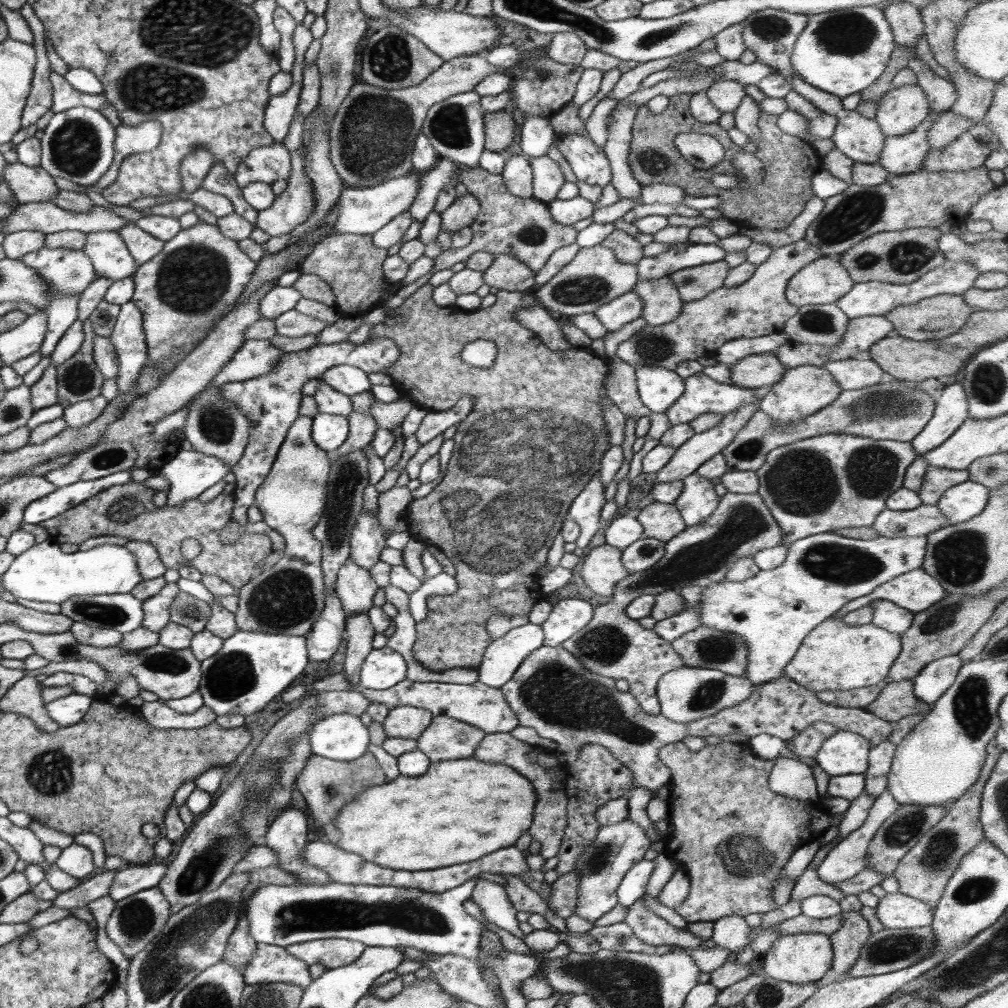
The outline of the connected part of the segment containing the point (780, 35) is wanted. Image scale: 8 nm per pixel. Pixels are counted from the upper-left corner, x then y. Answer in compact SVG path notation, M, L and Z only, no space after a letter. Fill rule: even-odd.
M764 9L763 11L752 13L741 22L744 46L754 52L757 58L756 62L775 68L779 74L791 83L793 68L790 55L798 35L806 26L807 20L808 15L794 14L793 12L778 9Z

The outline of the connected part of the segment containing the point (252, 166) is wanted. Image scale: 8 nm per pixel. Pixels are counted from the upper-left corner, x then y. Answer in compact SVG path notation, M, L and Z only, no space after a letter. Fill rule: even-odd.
M275 142L272 146L252 150L248 157L238 166L234 182L242 190L250 182L266 182L272 185L276 180L286 180L292 172L292 157L288 148Z

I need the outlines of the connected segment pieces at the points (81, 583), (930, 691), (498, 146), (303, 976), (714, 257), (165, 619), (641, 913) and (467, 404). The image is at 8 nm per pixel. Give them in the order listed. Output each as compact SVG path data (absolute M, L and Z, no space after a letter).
M51 539L34 544L19 554L1 577L5 590L14 597L56 606L72 596L126 594L143 580L136 557L125 546L102 544L90 550L80 549L74 554L66 554Z
M951 654L928 663L913 679L914 694L930 706L956 681L965 662L958 654Z
M510 109L494 113L485 113L484 119L485 150L503 153L512 144L514 120Z
M257 943L255 955L241 971L244 984L248 986L285 982L298 985L304 990L313 981L308 967L285 947Z
M680 243L654 257L640 258L636 265L637 272L639 278L644 280L669 277L684 268L723 261L726 254L726 250L716 243Z
M167 582L158 594L144 600L142 627L159 634L170 622L170 606L180 591L175 582Z
M643 895L629 906L623 920L642 942L652 946L668 945L690 950L703 948L704 940L690 933L688 928L679 929L669 925L644 904L645 899L646 895Z
M462 396L450 410L428 411L424 415L419 429L415 432L418 442L424 444L430 442L438 434L443 434L447 428L464 420L468 413L472 412L473 407L474 398L472 396Z

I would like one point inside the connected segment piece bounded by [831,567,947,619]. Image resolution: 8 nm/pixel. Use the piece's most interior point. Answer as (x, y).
(915, 591)

